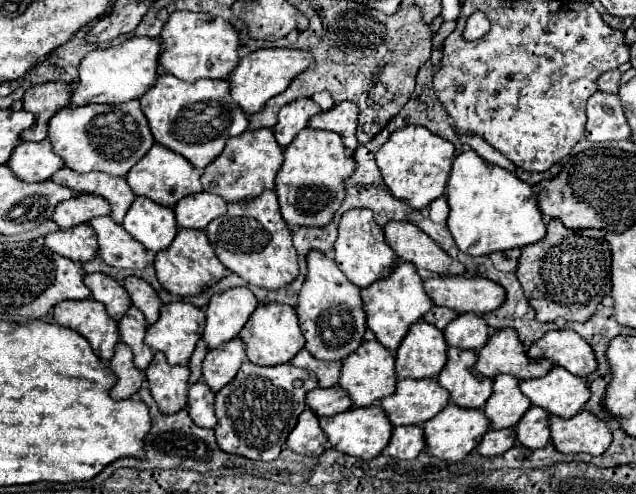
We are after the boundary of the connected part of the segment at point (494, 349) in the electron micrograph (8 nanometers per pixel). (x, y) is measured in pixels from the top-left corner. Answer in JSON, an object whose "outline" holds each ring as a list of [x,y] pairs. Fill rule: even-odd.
{"outline":[[[508,327],[490,335],[488,343],[478,351],[476,367],[490,379],[500,373],[510,373],[524,381],[530,377],[544,377],[544,373],[550,371],[552,361],[528,357],[516,331]]]}

